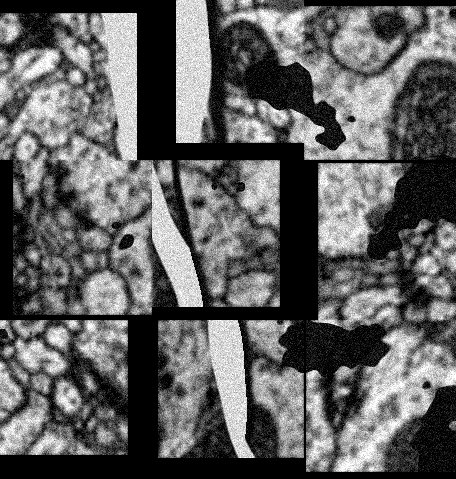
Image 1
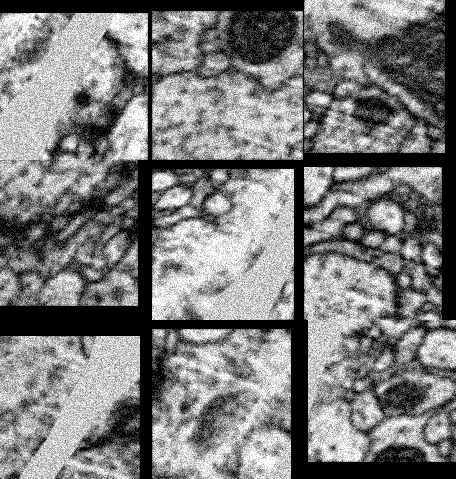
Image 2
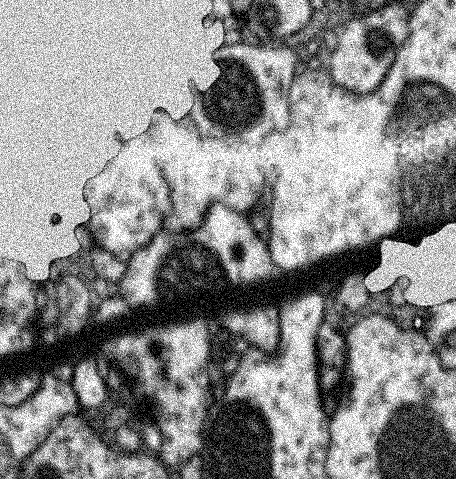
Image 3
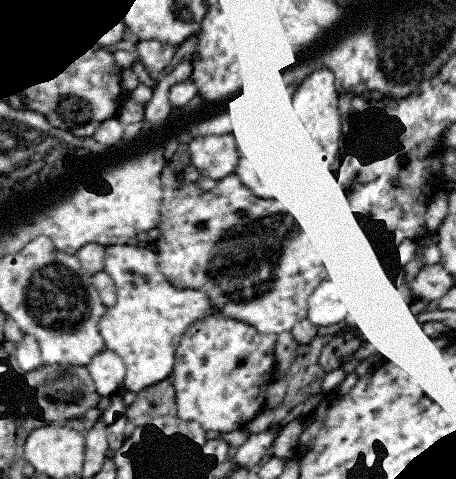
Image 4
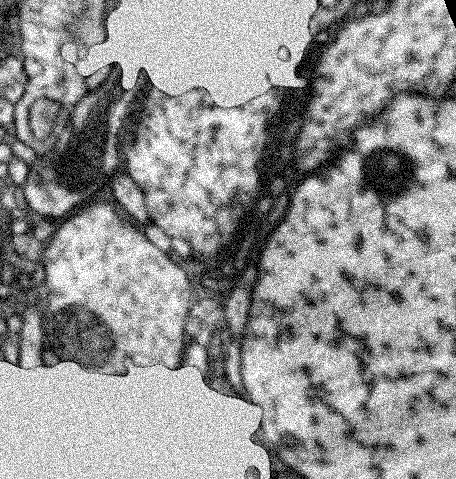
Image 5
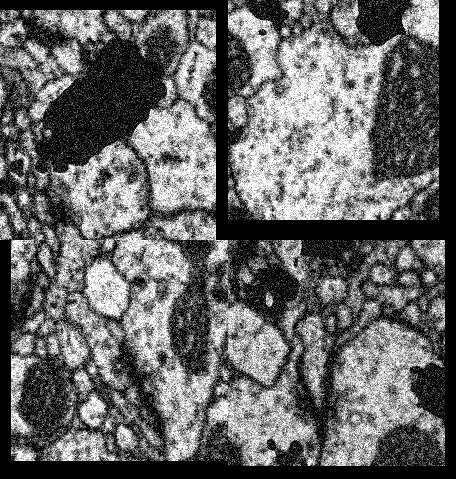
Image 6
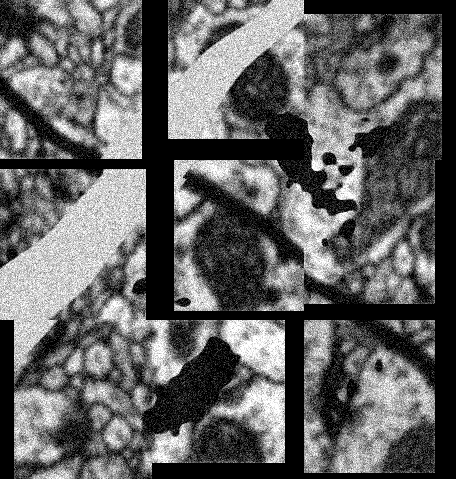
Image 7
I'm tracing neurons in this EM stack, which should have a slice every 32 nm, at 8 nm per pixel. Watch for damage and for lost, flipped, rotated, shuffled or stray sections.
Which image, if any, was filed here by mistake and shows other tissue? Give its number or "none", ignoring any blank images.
5

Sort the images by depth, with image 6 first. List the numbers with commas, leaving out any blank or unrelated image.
6, 2, 7, 4, 1, 3

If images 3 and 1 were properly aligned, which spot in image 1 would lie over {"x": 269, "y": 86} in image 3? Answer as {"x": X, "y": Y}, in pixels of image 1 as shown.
{"x": 283, "y": 46}

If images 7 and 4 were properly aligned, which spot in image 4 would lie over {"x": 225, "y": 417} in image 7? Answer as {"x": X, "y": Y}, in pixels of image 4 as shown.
{"x": 384, "y": 74}

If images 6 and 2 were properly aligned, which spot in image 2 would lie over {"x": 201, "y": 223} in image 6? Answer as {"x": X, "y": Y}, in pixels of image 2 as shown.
{"x": 110, "y": 65}

